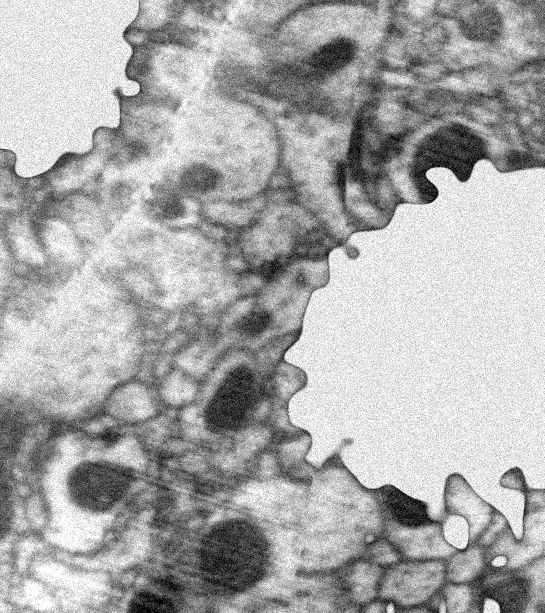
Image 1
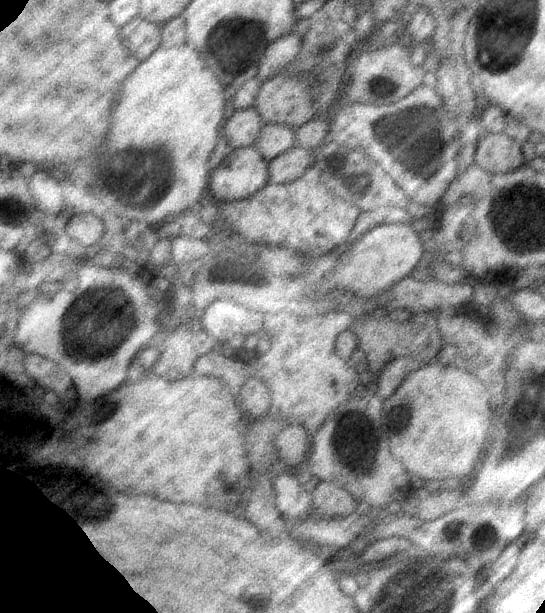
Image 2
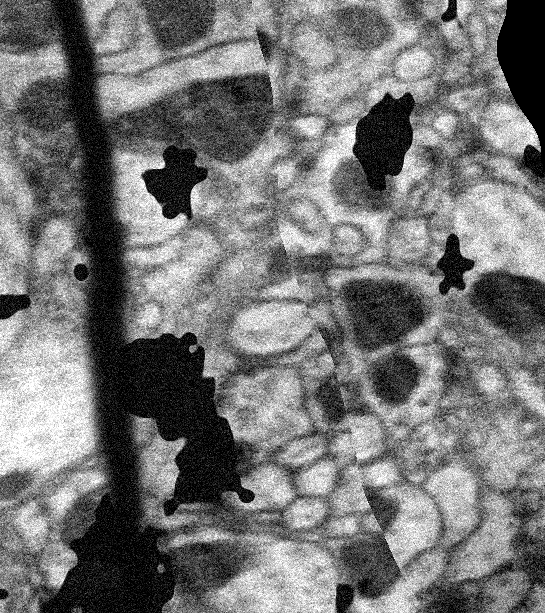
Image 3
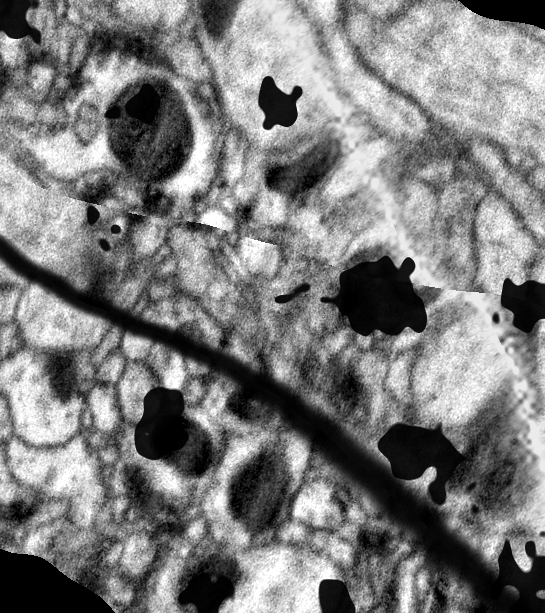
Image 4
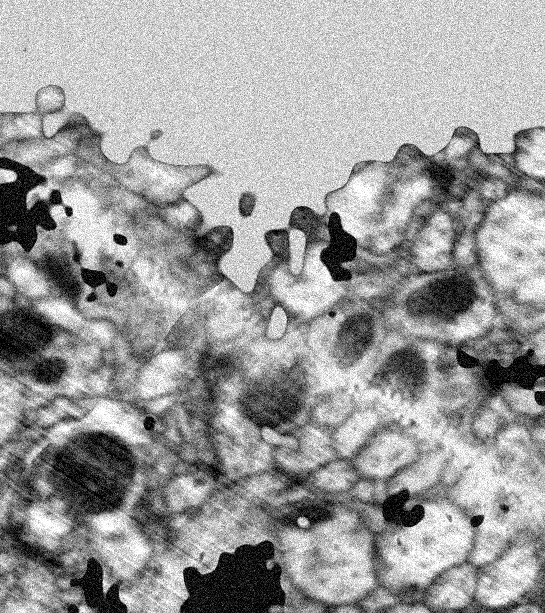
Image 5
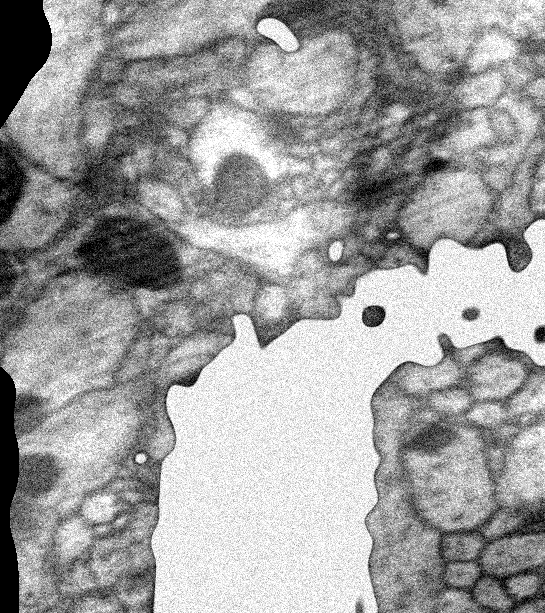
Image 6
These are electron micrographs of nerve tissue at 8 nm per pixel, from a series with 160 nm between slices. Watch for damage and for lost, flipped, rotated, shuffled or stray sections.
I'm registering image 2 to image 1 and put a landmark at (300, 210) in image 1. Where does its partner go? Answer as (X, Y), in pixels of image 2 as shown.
(427, 326)

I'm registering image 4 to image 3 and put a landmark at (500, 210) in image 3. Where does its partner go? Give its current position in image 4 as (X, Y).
(301, 600)

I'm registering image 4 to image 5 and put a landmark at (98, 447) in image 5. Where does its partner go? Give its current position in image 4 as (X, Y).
(173, 157)

